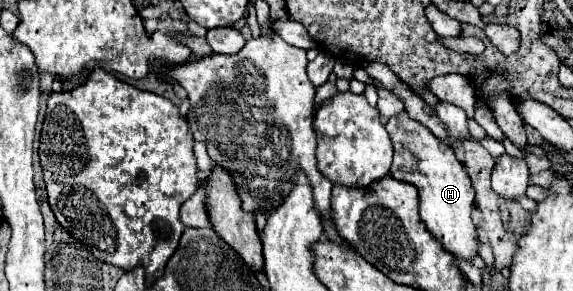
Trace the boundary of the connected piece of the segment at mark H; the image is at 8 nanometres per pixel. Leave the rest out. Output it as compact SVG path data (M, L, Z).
M406 112L390 118L386 130L394 144L394 162L390 168L390 176L418 188L420 218L424 220L428 230L438 242L442 242L448 252L458 254L470 262L472 256L478 254L478 238L476 224L470 218L474 208L474 190L464 164L456 158L454 150L446 142L438 140L420 122L408 118Z

